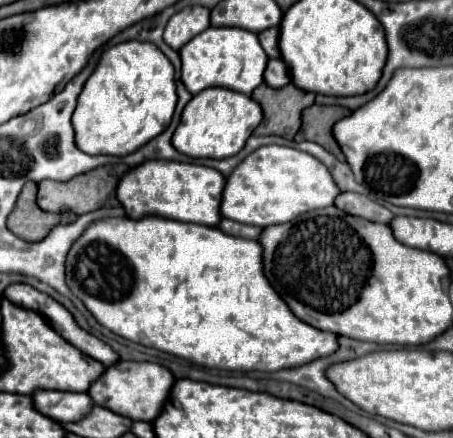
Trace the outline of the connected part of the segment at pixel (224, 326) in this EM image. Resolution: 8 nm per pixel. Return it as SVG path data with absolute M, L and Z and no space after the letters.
M110 217L110 219L98 219L94 223L90 223L86 227L86 231L74 241L74 245L70 247L68 255L66 255L66 285L70 287L70 291L86 305L86 309L94 315L94 319L110 329L112 333L124 337L124 339L130 339L134 343L140 343L144 347L154 347L158 351L164 351L164 353L170 353L174 357L180 357L180 359L186 359L190 363L196 363L196 365L202 365L202 367L210 367L210 369L226 369L226 371L278 371L278 369L286 369L286 367L294 367L294 365L302 365L306 361L314 361L318 357L326 357L330 353L334 353L334 349L338 349L338 341L336 341L336 335L332 333L322 333L320 329L314 329L312 325L306 325L302 321L298 321L298 317L294 317L294 313L290 313L290 309L286 309L286 303L278 297L278 293L274 293L270 289L270 283L266 281L266 277L262 277L262 247L258 241L252 241L252 239L242 239L242 237L232 237L232 235L226 235L222 233L218 227L206 227L206 225L196 225L196 223L180 223L180 221L170 221L170 219L164 219L164 217L140 217L138 221L136 219L130 219L130 217Z

